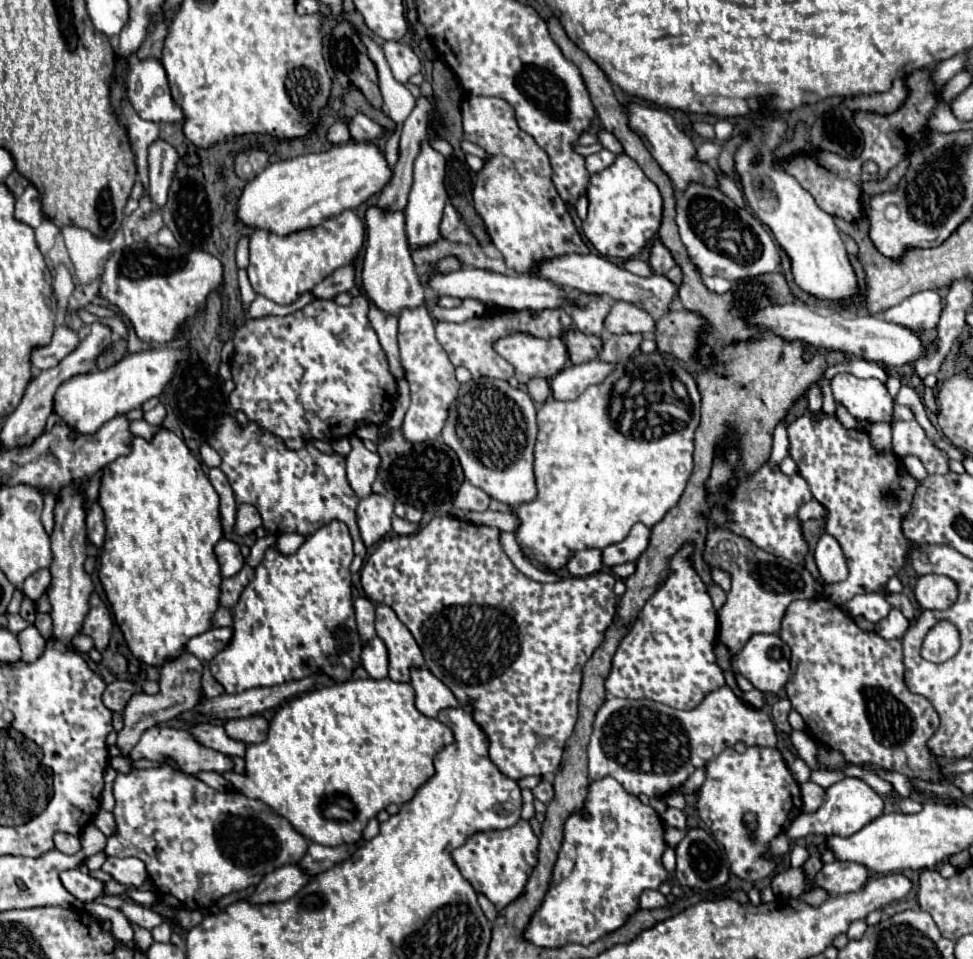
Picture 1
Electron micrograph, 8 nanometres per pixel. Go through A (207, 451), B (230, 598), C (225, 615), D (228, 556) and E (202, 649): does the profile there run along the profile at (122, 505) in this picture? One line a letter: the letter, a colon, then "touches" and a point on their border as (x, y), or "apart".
A: touches (200, 461)
B: touches (219, 592)
C: touches (212, 615)
D: touches (216, 559)
E: touches (193, 636)

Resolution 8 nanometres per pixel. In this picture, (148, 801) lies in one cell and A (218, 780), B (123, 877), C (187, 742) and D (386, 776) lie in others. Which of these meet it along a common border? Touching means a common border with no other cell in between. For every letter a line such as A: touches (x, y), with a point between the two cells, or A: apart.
A: touches (210, 786)
B: touches (135, 857)
C: touches (187, 772)
D: touches (274, 812)

